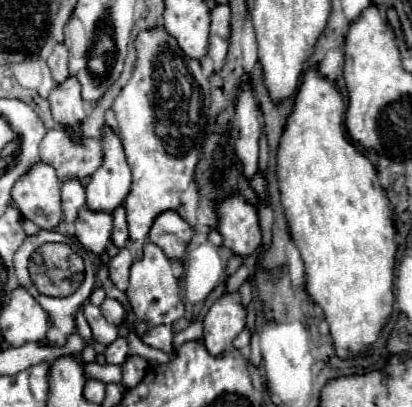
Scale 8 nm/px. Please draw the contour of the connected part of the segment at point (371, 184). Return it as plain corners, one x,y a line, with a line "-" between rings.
316,66
308,68
296,92
294,108
288,114
284,132
280,136
276,174
280,202
284,206
288,228
304,260
306,292
324,310
324,318
330,326
336,354
340,358
352,358
362,354
376,342
382,326
392,314
396,228
392,222
390,202
384,194
384,188
378,182
376,168
362,152
358,152
358,148
346,136
344,112
346,104
338,86
326,76
322,76

